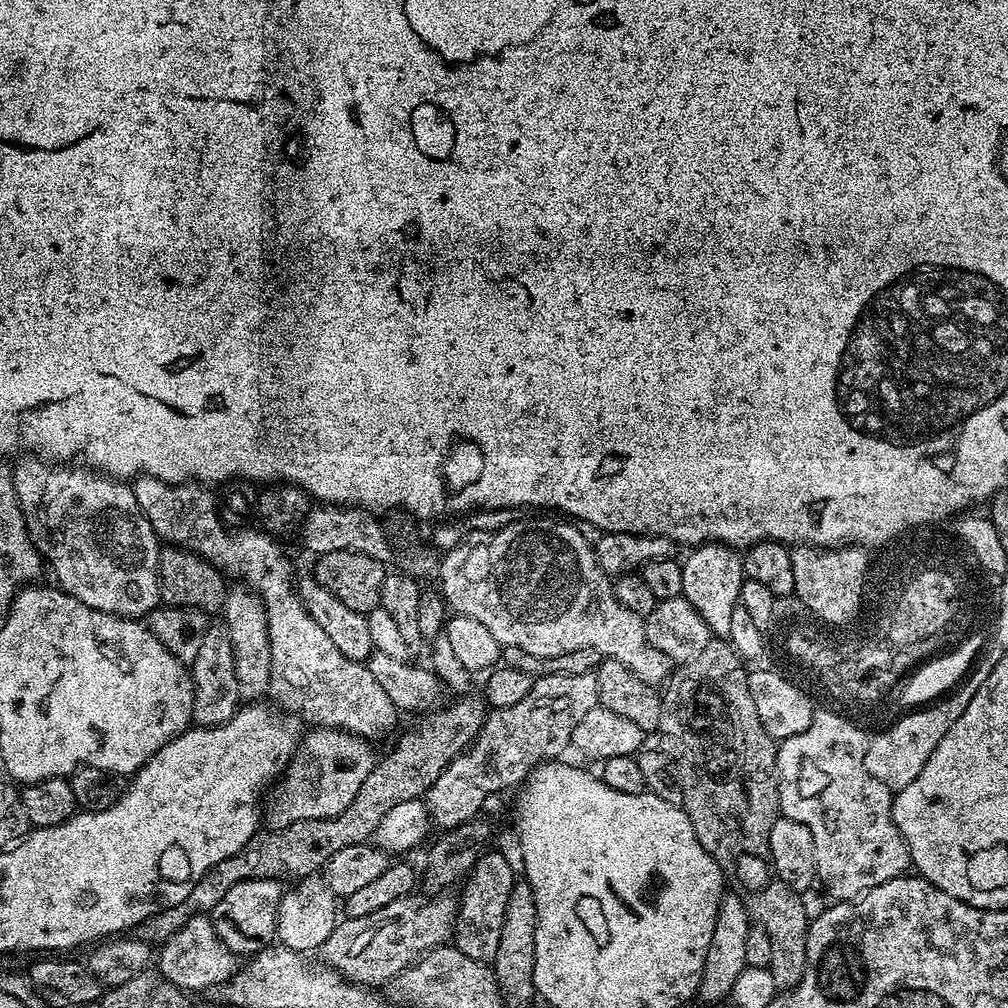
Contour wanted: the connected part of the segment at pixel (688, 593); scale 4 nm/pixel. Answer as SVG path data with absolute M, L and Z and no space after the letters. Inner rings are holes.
M702 544L693 547L689 552L692 553L682 560L683 597L702 614L702 618L706 618L713 637L727 637L730 614L740 599L740 588L746 579L741 553L727 544Z

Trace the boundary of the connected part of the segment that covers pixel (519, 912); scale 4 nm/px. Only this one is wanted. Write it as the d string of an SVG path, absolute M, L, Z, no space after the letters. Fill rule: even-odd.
M517 882L510 890L510 902L506 902L506 918L502 918L502 939L498 941L498 954L490 962L490 967L496 974L500 993L505 1001L512 1004L528 1004L536 996L534 986L534 930L538 926L538 906L534 906L534 890L526 882Z

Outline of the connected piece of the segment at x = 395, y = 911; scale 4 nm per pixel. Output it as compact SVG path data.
M413 894L390 902L390 906L382 906L382 910L369 916L341 919L318 949L319 955L324 955L322 960L327 967L335 968L338 975L345 976L351 984L386 986L421 956L453 939L458 904L450 897L448 894L432 894L425 898Z

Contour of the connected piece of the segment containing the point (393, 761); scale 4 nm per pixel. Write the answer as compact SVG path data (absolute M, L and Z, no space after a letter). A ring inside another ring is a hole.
M476 694L456 698L448 706L421 715L420 725L413 732L406 733L385 760L384 757L377 759L374 770L370 770L370 778L362 782L362 790L358 790L354 802L350 802L342 814L334 818L294 822L285 828L257 831L238 854L218 862L215 871L224 882L262 878L297 882L306 876L317 875L338 850L371 841L382 818L386 818L398 802L418 800L428 793L438 774L442 774L448 763L475 740L489 714L485 701Z

